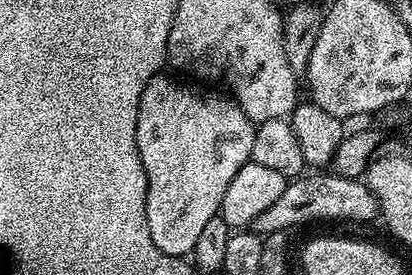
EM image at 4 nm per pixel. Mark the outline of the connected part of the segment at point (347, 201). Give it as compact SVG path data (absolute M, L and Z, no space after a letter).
M318 170L309 176L303 174L291 179L284 194L276 198L273 206L268 206L264 214L259 214L252 225L253 231L265 238L277 232L289 233L290 228L301 224L314 224L317 220L375 220L380 213L376 198L370 193L370 187L361 179L344 178L330 170Z

